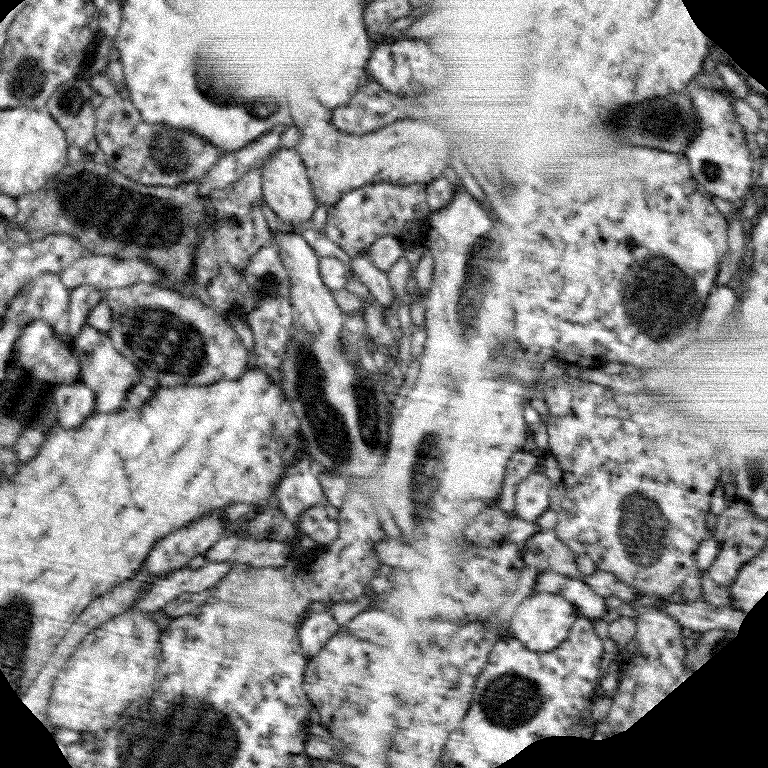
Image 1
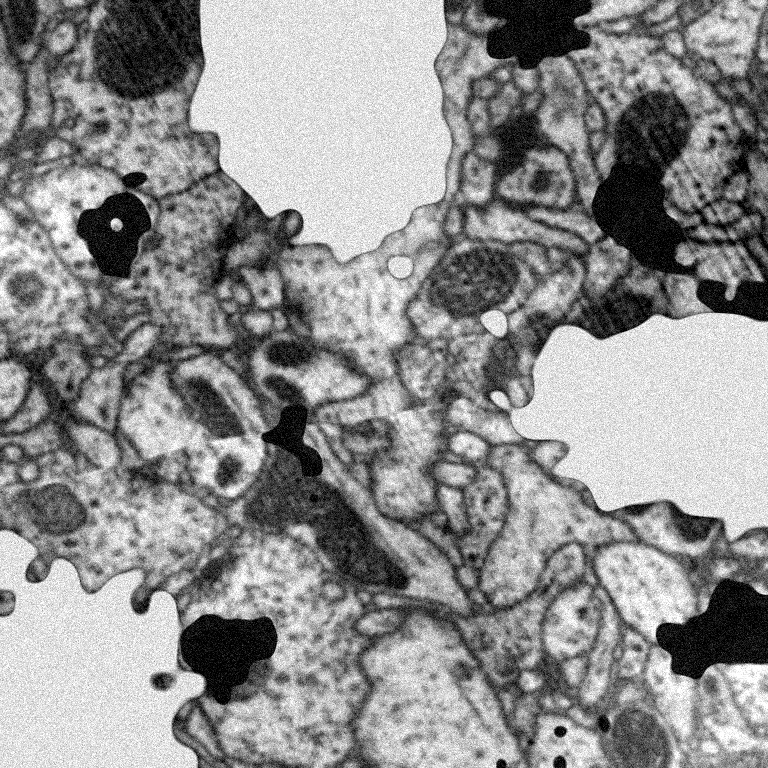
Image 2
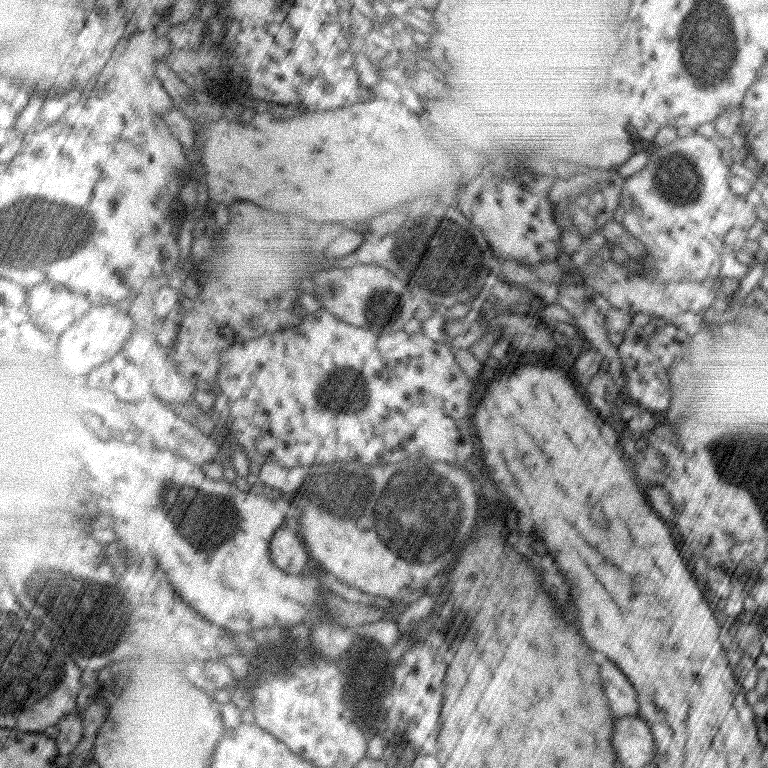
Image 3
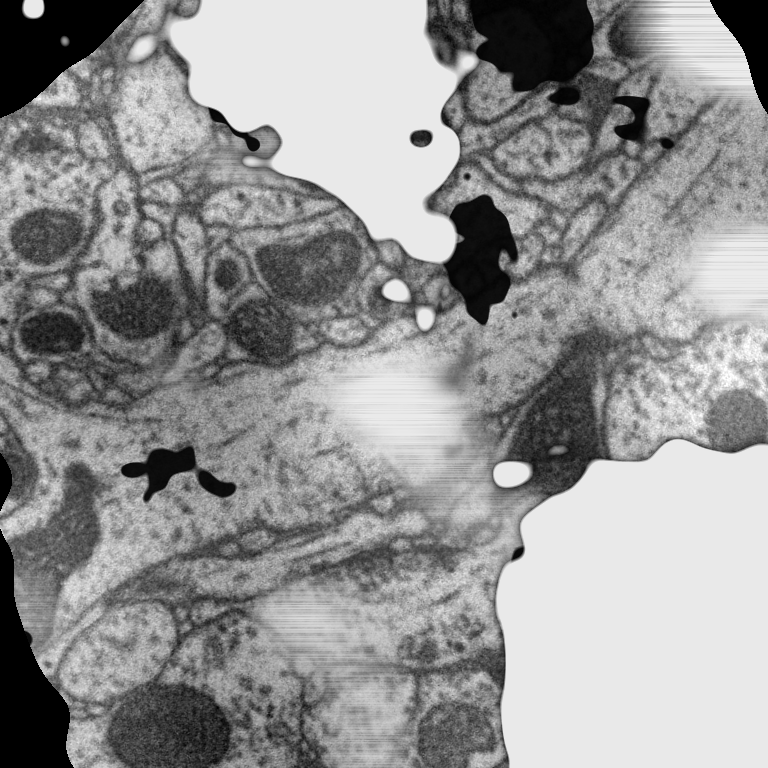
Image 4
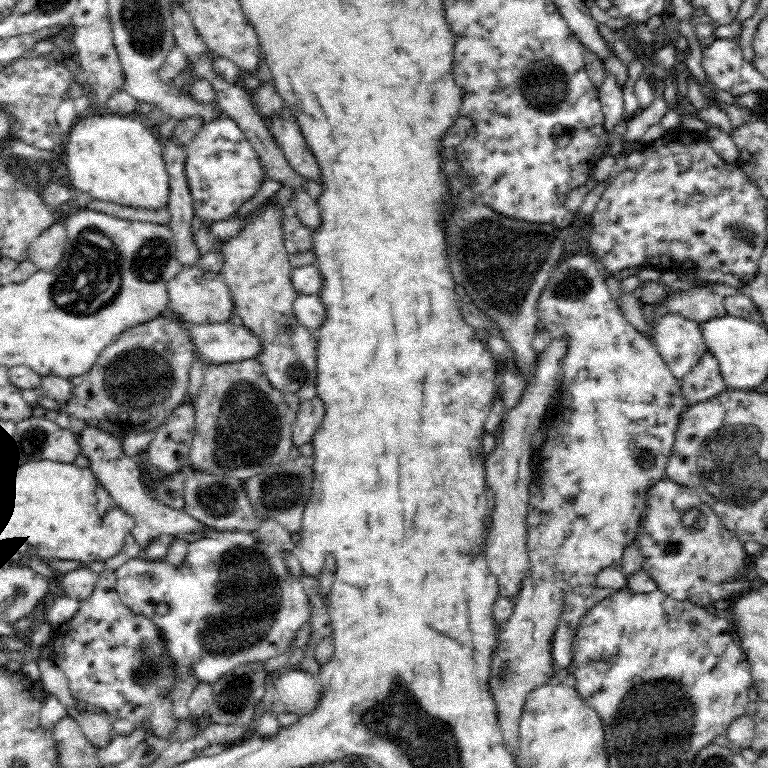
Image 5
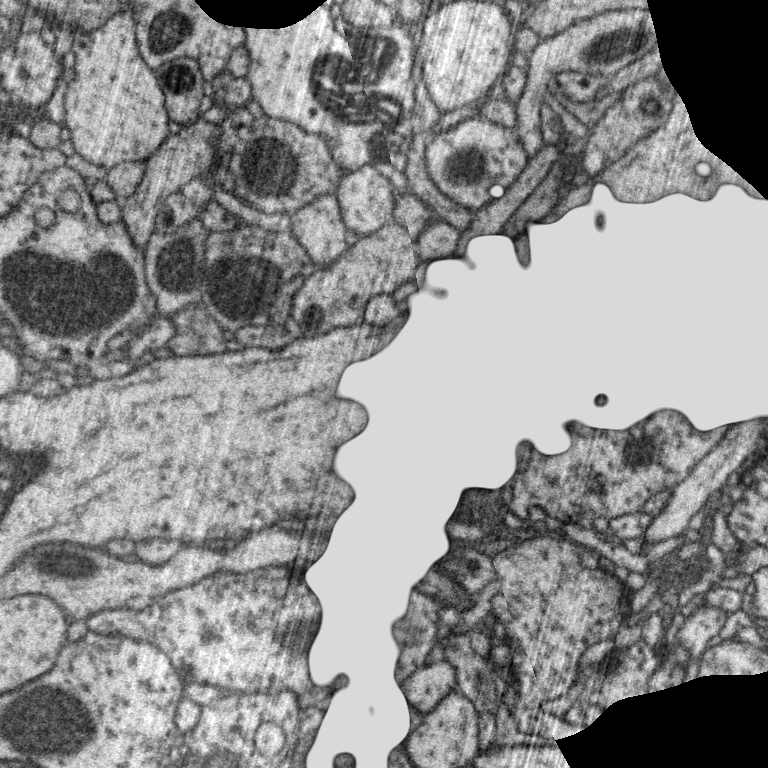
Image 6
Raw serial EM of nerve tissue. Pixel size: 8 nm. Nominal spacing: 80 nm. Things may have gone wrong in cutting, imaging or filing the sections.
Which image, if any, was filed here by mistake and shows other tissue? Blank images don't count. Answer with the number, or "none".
3

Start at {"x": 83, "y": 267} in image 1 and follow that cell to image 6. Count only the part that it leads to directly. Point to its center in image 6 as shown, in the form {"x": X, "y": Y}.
{"x": 251, "y": 275}

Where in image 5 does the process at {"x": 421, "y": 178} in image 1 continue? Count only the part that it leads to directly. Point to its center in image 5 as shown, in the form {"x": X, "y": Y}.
{"x": 255, "y": 267}

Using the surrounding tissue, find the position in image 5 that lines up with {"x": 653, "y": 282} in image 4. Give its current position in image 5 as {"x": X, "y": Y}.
{"x": 383, "y": 112}

